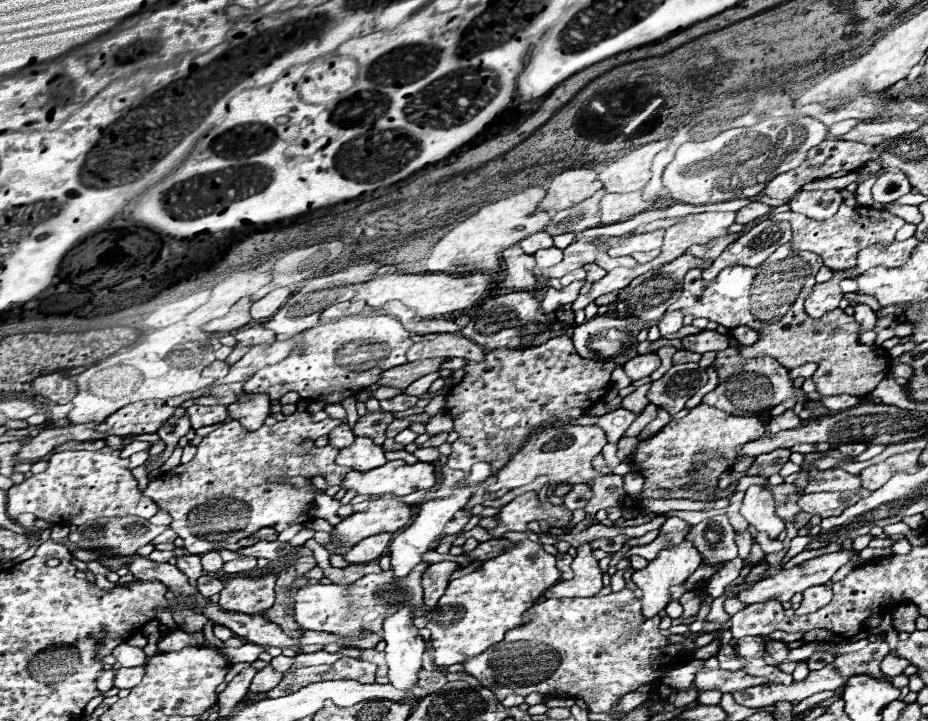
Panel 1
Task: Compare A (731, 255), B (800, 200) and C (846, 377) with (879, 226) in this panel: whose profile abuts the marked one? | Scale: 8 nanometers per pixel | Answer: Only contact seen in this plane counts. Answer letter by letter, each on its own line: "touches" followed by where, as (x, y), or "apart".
A: touches (790, 228)
B: touches (820, 219)
C: touches (807, 250)

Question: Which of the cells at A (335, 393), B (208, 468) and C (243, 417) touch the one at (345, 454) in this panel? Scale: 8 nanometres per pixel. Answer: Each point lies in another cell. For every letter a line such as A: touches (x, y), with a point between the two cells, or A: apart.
A: apart
B: touches (344, 466)
C: apart

